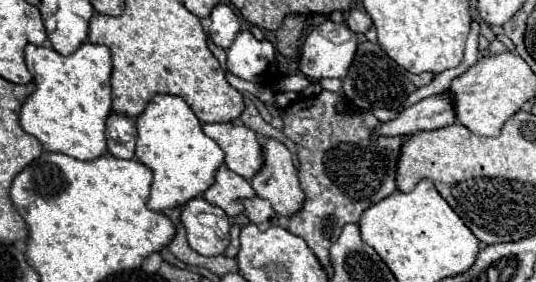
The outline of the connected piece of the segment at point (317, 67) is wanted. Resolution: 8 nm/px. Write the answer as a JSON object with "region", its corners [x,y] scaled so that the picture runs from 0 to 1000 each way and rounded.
{"region":[[[608,60],[608,74],[601,89],[593,89],[571,131],[571,145],[563,152],[563,188],[560,188],[556,238],[575,280],[586,280],[586,287],[597,287],[597,280],[642,280],[649,266],[653,230],[657,230],[664,167],[668,167],[664,124],[653,117],[642,89],[631,89],[631,82],[616,74],[616,60]]]}

